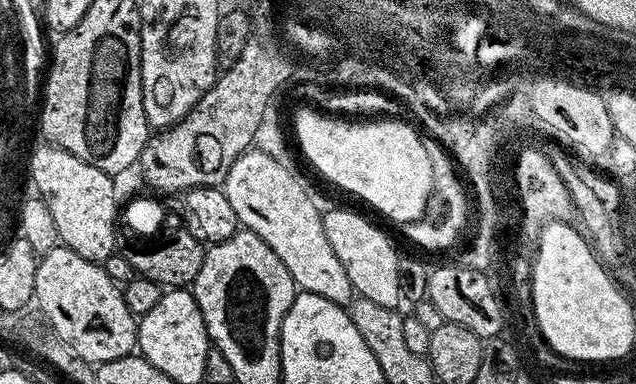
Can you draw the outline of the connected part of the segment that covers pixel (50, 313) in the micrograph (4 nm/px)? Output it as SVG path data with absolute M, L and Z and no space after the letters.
M59 246L45 253L39 259L36 278L34 279L34 300L42 307L45 323L54 329L54 333L71 348L80 358L87 360L91 366L112 362L124 358L135 351L138 342L138 320L128 310L122 297L122 288L108 278L101 263L80 258L71 248Z

